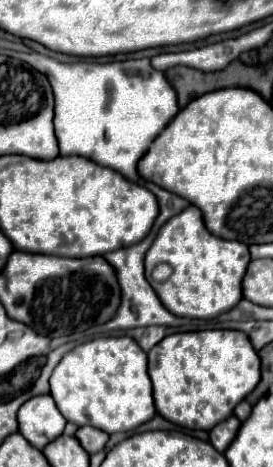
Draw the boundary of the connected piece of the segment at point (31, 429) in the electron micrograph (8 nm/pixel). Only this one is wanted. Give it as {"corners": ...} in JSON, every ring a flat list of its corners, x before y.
{"corners":[[37,395,25,401,19,409,19,433,37,449,43,449,65,429,65,419,59,413,51,395]]}

